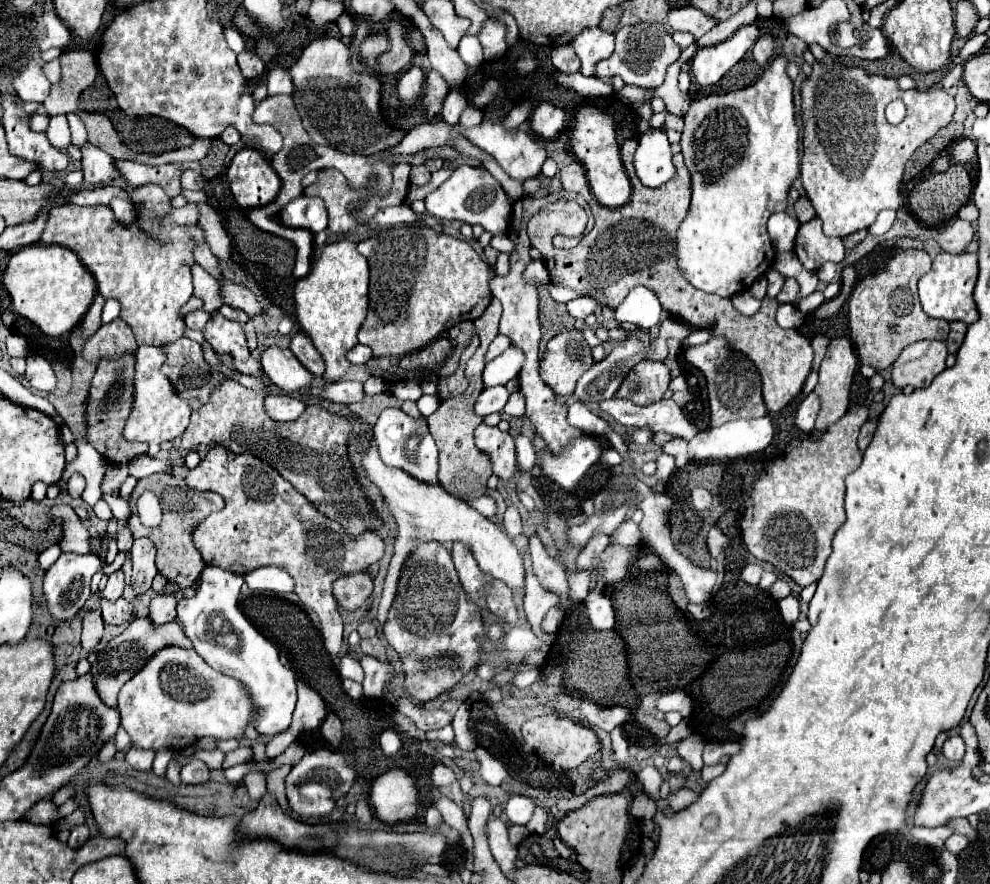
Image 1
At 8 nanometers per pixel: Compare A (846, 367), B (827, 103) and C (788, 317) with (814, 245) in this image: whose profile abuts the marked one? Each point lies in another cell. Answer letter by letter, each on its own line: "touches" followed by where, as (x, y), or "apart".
A: apart
B: touches (824, 232)
C: apart

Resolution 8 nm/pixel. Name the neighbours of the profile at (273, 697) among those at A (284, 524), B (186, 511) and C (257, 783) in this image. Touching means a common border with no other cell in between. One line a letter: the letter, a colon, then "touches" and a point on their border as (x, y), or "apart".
A: touches (224, 569)
B: touches (199, 574)
C: apart

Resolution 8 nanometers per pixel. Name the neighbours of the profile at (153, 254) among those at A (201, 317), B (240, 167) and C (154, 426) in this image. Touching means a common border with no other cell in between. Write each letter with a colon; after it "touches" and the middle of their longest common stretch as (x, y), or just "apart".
A: touches (186, 322)
B: apart
C: touches (151, 345)

